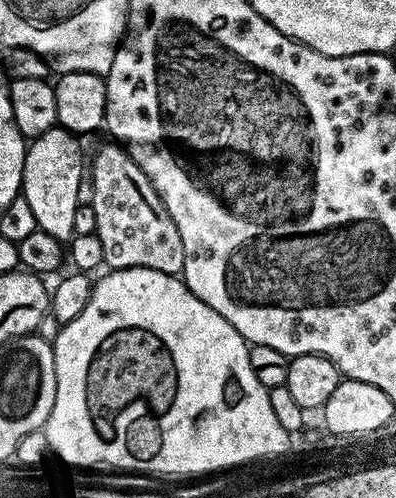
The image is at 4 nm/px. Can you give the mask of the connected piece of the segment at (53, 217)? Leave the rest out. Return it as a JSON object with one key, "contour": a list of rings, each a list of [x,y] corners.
{"contour":[[[57,125],[31,140],[27,146],[23,163],[23,181],[21,183],[22,198],[33,210],[37,228],[48,233],[57,241],[64,243],[71,240],[74,229],[74,213],[80,206],[80,187],[82,173],[86,171],[86,161],[82,159],[81,143]]]}

